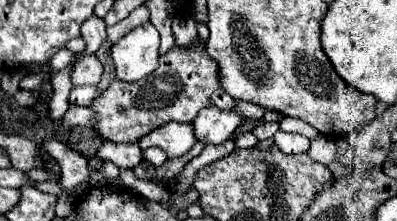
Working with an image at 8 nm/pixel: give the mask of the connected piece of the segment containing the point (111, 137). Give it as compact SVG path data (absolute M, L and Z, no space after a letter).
M196 37L192 47L180 49L174 45L168 53L160 55L160 65L146 79L126 83L112 81L110 87L94 101L92 109L98 113L96 131L106 141L140 141L144 135L170 121L192 123L202 107L216 105L220 109L232 109L236 101L220 89L220 77L216 77L216 61L208 57L206 45Z

